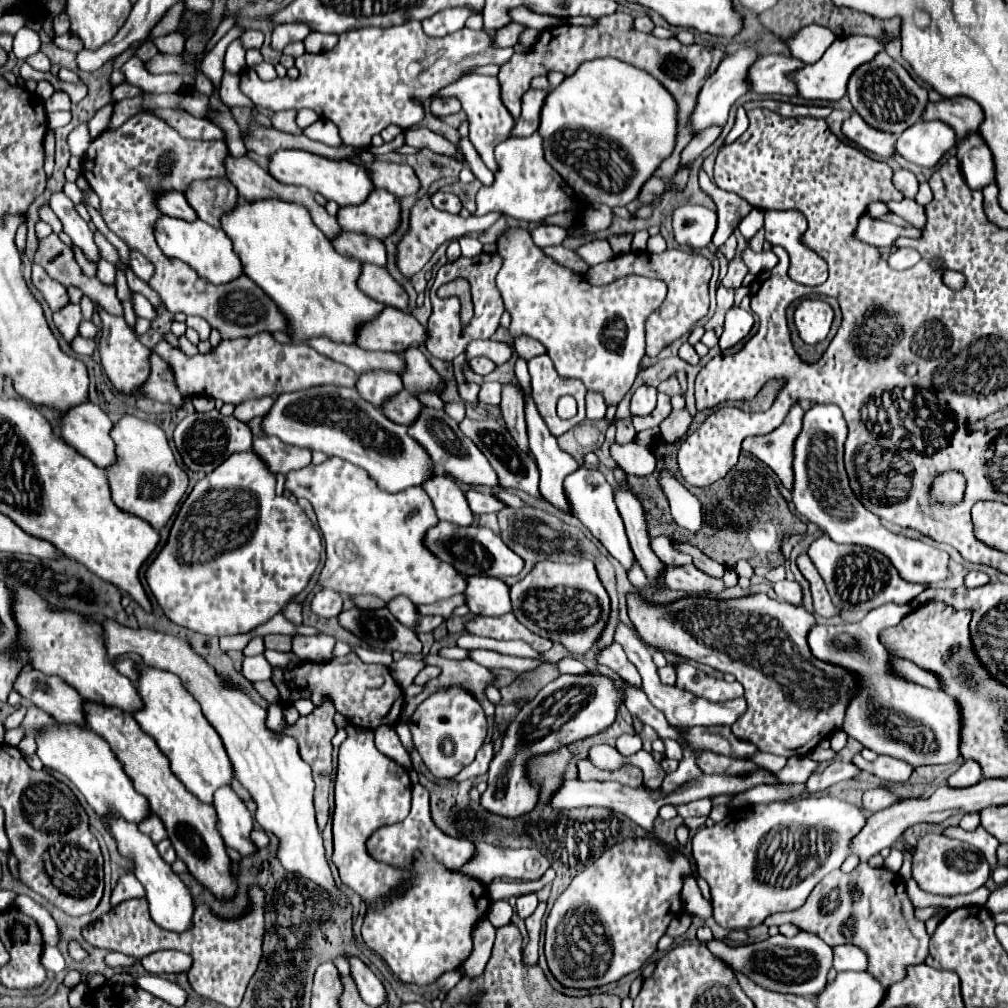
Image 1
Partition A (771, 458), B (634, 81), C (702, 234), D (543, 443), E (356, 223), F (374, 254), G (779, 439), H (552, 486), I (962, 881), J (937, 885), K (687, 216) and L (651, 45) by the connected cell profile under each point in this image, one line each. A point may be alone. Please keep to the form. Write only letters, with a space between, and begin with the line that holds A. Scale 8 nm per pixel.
A G
B
C K
D H
E
F
I J
L

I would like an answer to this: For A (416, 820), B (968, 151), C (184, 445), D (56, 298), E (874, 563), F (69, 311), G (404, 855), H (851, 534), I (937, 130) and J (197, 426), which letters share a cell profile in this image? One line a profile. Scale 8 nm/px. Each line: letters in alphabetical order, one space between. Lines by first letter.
A G
B
C J
D
E
F
H
I

